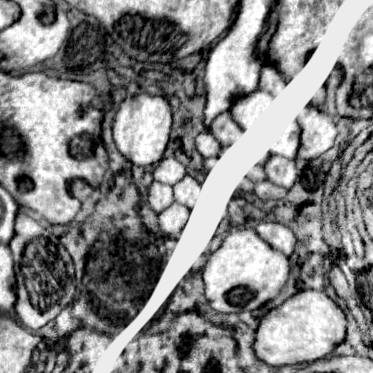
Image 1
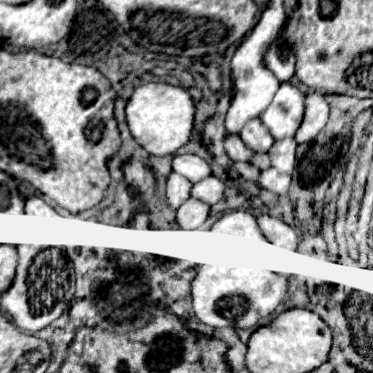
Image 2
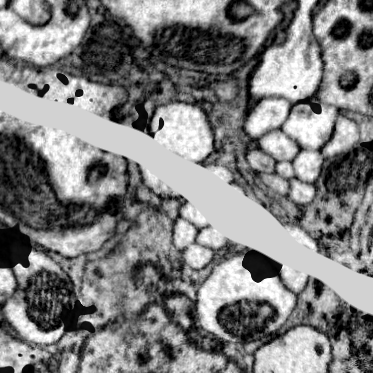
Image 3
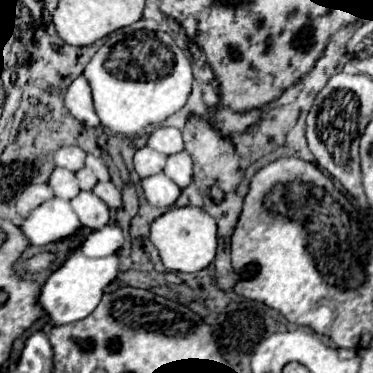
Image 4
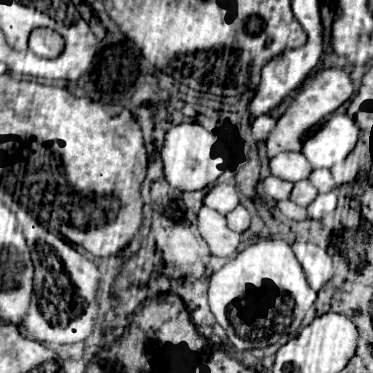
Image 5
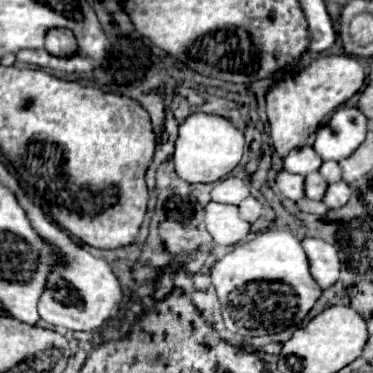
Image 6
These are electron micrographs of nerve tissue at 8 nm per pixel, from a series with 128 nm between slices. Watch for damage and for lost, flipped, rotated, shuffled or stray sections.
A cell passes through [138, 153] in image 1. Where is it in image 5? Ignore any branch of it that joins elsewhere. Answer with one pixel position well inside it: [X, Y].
[193, 158]

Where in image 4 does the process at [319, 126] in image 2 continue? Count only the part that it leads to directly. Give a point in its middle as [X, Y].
[34, 195]

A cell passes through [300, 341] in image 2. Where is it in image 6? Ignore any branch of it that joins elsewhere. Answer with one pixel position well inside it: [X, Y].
[337, 337]

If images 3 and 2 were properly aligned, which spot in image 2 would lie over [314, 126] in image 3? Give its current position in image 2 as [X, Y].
[300, 112]

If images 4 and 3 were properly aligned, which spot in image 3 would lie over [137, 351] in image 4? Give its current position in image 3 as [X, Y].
[218, 8]

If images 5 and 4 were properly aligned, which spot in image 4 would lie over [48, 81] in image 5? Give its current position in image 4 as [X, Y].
[293, 329]

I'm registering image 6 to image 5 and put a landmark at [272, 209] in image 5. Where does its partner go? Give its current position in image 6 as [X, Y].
[271, 200]

